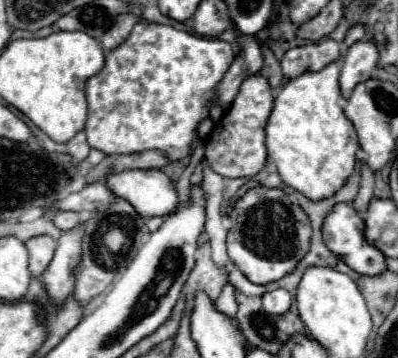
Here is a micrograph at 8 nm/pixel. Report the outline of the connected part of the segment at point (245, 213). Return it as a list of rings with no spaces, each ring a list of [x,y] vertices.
[[[257,186],[245,192],[231,210],[233,226],[227,232],[227,252],[231,262],[253,282],[267,284],[289,274],[299,258],[307,254],[311,226],[307,214],[279,188]]]

